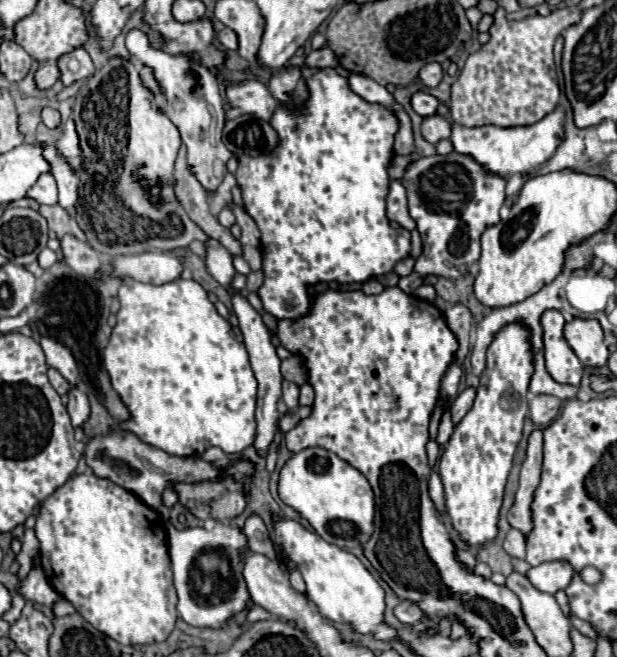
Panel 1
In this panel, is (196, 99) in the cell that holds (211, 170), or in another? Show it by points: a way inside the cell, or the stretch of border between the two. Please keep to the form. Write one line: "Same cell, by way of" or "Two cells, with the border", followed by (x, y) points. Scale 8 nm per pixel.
Same cell, by way of (198, 145)

